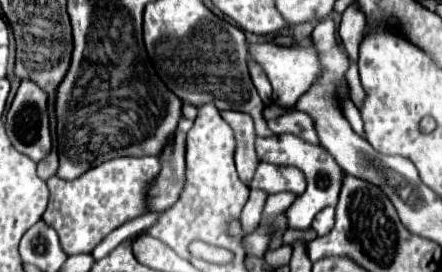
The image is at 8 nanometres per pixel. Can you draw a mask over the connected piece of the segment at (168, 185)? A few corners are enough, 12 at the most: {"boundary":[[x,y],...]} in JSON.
{"boundary":[[182,118],[168,140],[162,170],[150,188],[150,212],[176,204],[186,182],[186,134]]}

